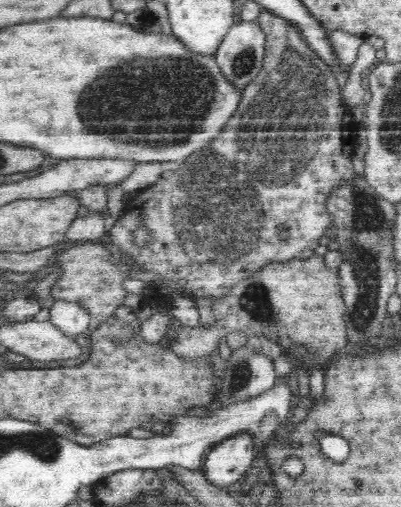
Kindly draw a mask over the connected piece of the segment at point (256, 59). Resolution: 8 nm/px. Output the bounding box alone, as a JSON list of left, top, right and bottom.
[217,20,265,91]

